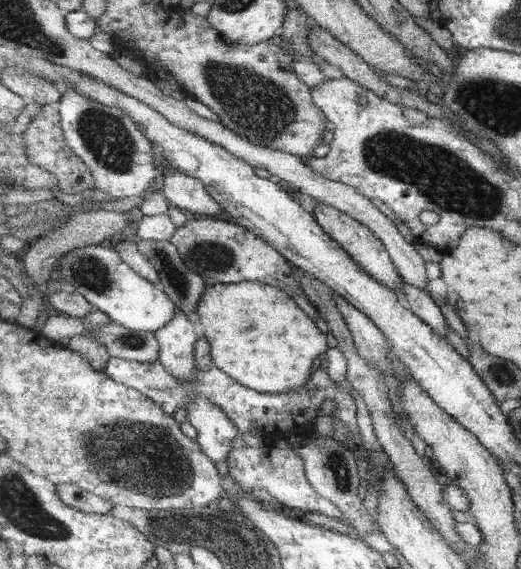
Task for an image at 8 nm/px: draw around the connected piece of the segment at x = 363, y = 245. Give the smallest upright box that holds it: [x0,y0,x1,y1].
[312,201,404,297]

